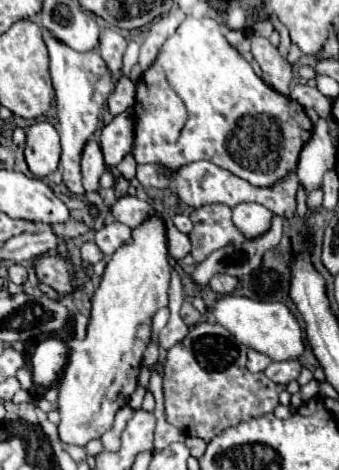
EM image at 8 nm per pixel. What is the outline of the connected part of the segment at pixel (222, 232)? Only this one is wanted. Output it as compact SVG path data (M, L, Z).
M225 204L201 206L191 214L193 230L189 234L193 244L195 262L203 262L211 252L225 248L227 244L241 244L245 236L231 220L231 208Z

